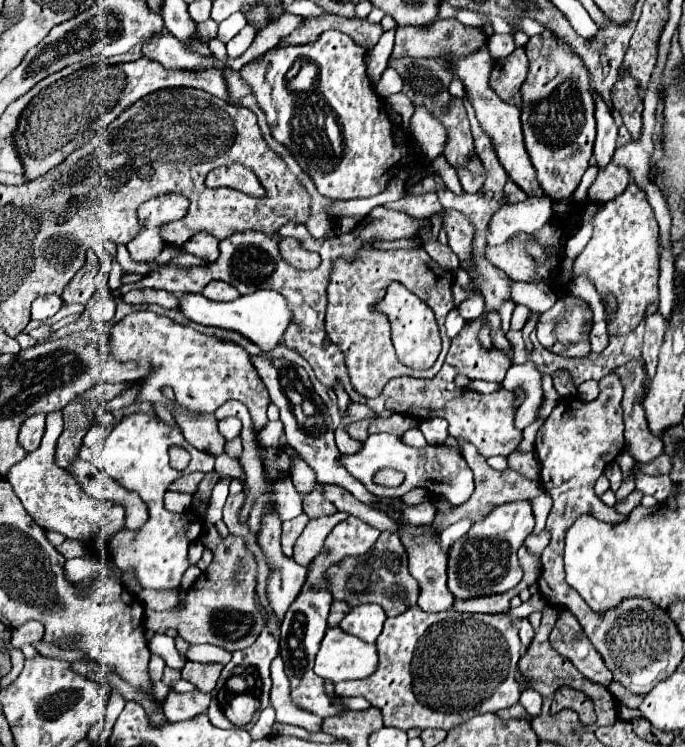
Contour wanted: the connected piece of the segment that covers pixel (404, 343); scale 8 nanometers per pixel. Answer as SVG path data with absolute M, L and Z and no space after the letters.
M392 283L387 288L379 307L378 310L387 315L390 321L392 342L399 361L414 369L430 368L442 349L440 331L430 307L426 307L416 295L406 291L400 283Z

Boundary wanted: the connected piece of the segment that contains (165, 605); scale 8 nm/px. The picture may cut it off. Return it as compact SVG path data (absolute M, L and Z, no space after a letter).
M142 589L142 593L138 595L140 601L148 607L148 609L154 609L154 611L166 611L166 609L172 609L176 603L178 603L178 593L180 589L176 591L154 591L154 589Z

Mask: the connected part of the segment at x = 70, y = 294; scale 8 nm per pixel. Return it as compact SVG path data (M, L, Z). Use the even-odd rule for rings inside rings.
M88 250L84 265L68 283L68 287L64 287L62 301L86 305L95 292L92 274L97 274L98 270L98 259L91 250Z

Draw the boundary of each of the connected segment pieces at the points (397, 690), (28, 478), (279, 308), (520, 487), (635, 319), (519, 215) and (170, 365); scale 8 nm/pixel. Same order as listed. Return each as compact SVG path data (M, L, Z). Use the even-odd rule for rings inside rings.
M410 607L398 617L384 621L384 629L376 641L380 665L374 675L360 681L344 681L334 685L338 697L364 697L378 707L384 717L386 727L398 729L454 729L462 721L472 719L476 713L496 713L516 704L520 699L520 689L514 679L520 659L520 637L518 629L512 625L518 611L506 615L474 615L474 613L426 613L420 607Z
M60 411L48 413L48 415L46 415L46 433L44 433L42 445L40 445L34 453L26 455L20 463L16 463L16 465L8 471L6 479L8 479L8 483L12 485L16 497L22 501L24 509L30 513L30 517L32 517L42 529L58 531L58 533L62 533L66 539L84 541L84 545L88 547L88 549L86 549L88 555L92 555L96 561L108 563L108 567L112 567L112 565L110 565L112 555L108 555L108 549L106 549L106 547L108 547L108 539L110 539L112 535L116 535L116 531L122 531L122 529L124 529L124 519L126 519L126 517L124 517L124 507L122 507L120 503L114 503L114 501L108 501L108 499L94 499L94 497L90 497L88 493L84 493L84 489L80 487L80 483L76 483L76 479L72 479L72 475L68 475L66 469L62 469L62 467L56 465L54 455L56 455L56 441L58 441L58 437L60 437L60 433L62 433L62 413L60 413Z
M258 289L250 295L242 295L234 301L228 301L228 303L210 301L200 293L198 295L184 295L180 301L180 311L194 323L240 333L242 337L248 337L248 341L258 345L264 353L268 353L280 345L280 341L292 321L292 311L288 311L286 299L280 293L269 289Z
M458 439L458 445L460 445L460 449L462 449L462 453L464 453L466 463L468 463L468 465L472 467L472 471L474 471L476 491L474 491L474 495L470 497L470 501L464 503L464 505L460 505L460 507L448 505L444 499L436 499L436 501L434 501L436 511L438 511L436 515L440 515L440 517L434 519L434 525L438 527L438 531L442 531L444 527L448 527L448 525L452 525L452 523L456 523L456 521L460 521L460 519L464 519L464 517L468 517L470 521L480 521L480 519L484 519L484 517L488 515L488 511L492 511L494 507L498 507L498 505L502 505L502 503L518 501L518 499L534 499L534 497L538 497L538 495L544 491L544 487L542 487L542 483L540 483L538 479L526 479L522 473L516 473L516 471L512 471L512 469L494 471L494 469L486 463L486 457L480 455L480 453L476 451L476 447L472 447L472 443L468 443L468 441L464 441L464 439Z
M636 183L596 213L594 235L574 261L574 275L580 273L594 281L600 295L612 293L618 301L614 319L608 319L610 335L630 333L644 319L646 307L658 301L658 223L646 193Z
M530 197L524 203L504 205L492 219L488 245L500 245L518 233L534 233L548 219L552 211L550 197Z
M138 311L138 313L130 313L128 317L124 317L120 323L112 325L110 327L110 353L120 359L120 361L138 361L138 359L148 359L152 363L152 371L150 375L140 381L140 395L136 401L150 401L150 403L164 403L170 411L174 409L174 403L168 401L162 393L164 387L170 387L176 395L176 403L186 407L188 411L192 413L214 413L224 401L230 401L230 399L236 399L240 403L244 403L248 407L248 413L252 417L252 427L256 431L256 439L258 439L258 433L266 427L268 423L268 417L266 417L266 407L270 405L270 395L262 383L262 379L258 377L256 369L252 367L250 363L250 357L248 353L242 349L242 347L236 347L234 343L228 343L228 341L220 341L220 339L214 339L214 337L208 337L208 335L202 335L198 331L194 331L192 327L184 327L184 325L178 325L174 323L172 319L168 317L160 317L156 313L150 313L150 311Z

